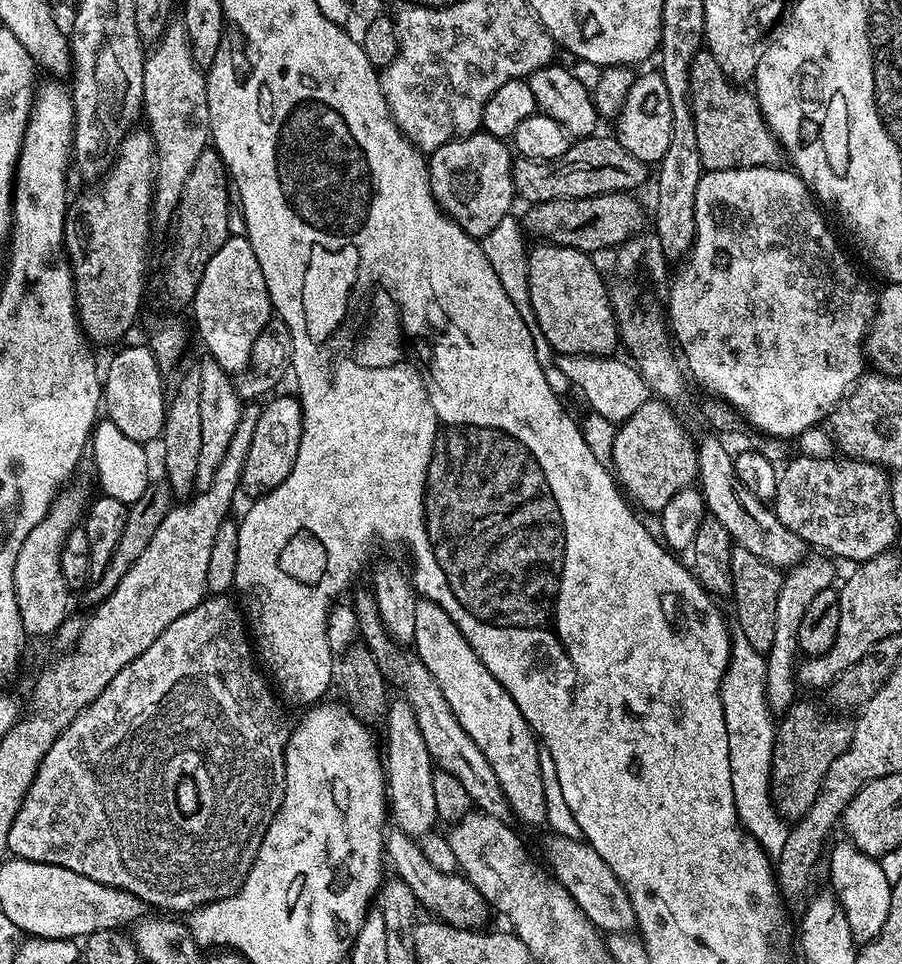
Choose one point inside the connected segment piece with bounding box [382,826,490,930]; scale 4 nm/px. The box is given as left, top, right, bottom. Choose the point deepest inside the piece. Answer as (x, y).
(452, 898)

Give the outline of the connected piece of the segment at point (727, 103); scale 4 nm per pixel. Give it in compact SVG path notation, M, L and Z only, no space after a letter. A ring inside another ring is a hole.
M701 50L694 54L690 66L690 98L694 114L694 135L698 138L698 154L702 158L702 166L709 172L730 170L731 168L766 168L781 163L782 149L776 135L768 129L762 110L758 106L755 95L744 86L737 86L729 80L727 74L714 62L714 54Z

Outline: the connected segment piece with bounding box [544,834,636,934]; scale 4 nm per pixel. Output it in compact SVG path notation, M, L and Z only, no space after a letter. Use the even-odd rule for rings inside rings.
M555 834L549 835L549 840L544 844L544 856L548 859L551 875L560 885L578 902L578 906L586 914L586 918L601 933L614 932L631 933L636 928L636 915L634 906L630 904L630 894L618 882L614 870L606 866L602 854L594 850L587 840L575 840Z

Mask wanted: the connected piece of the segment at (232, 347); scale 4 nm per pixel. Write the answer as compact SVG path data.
M229 235L218 254L208 260L198 282L190 311L196 319L200 340L208 347L207 355L230 374L243 373L251 365L254 342L268 321L273 319L272 303L266 290L267 281L248 239Z

